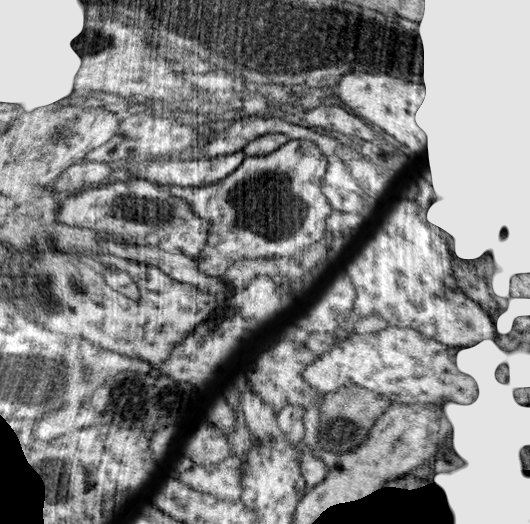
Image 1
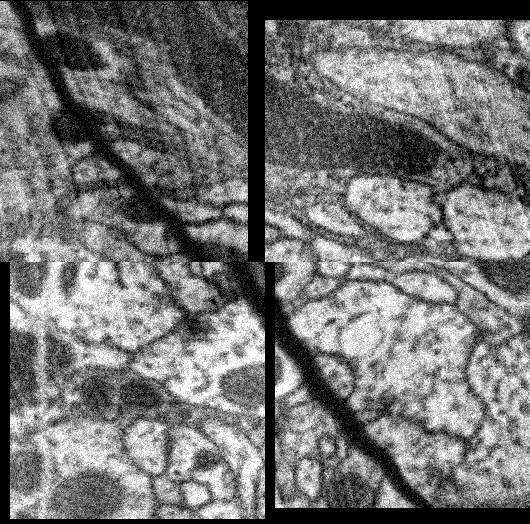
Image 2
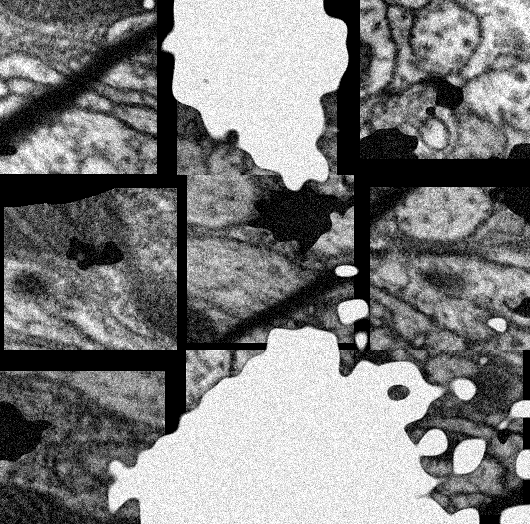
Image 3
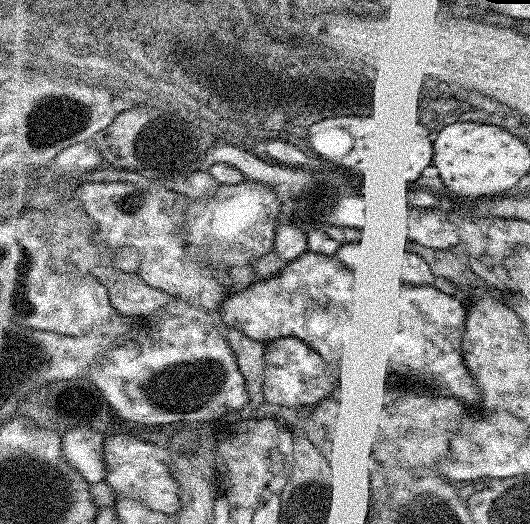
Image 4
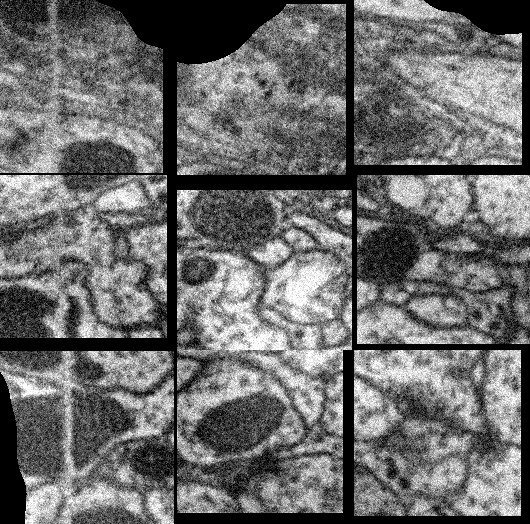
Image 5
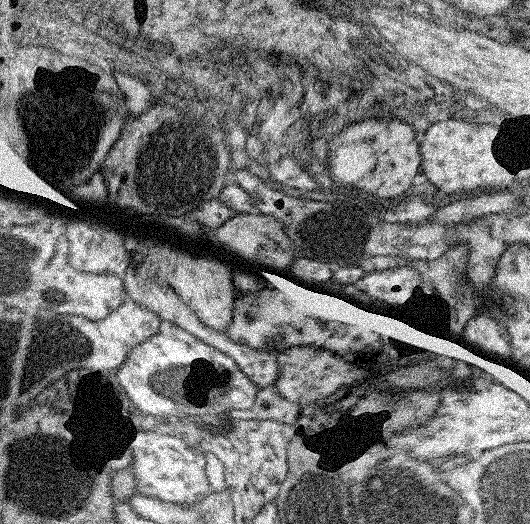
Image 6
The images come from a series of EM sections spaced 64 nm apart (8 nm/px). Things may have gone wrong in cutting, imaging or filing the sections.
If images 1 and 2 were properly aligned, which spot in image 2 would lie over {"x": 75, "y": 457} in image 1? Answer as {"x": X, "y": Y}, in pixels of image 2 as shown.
{"x": 47, "y": 450}

